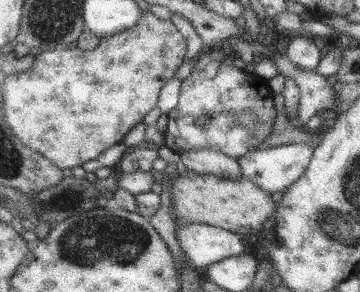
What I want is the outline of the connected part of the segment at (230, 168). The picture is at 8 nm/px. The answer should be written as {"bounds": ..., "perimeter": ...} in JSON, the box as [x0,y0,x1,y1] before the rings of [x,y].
{"bounds":[179,148,241,179],"perimeter":[[[205,148],[191,149],[179,155],[186,170],[195,174],[215,175],[227,179],[241,177],[240,165],[236,159]]]}

